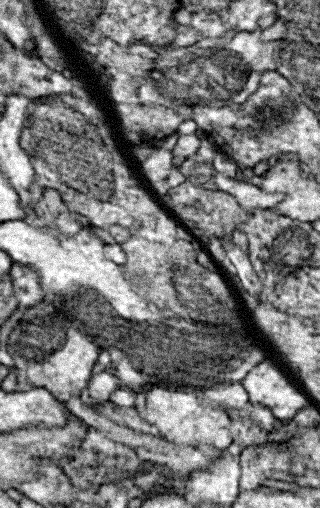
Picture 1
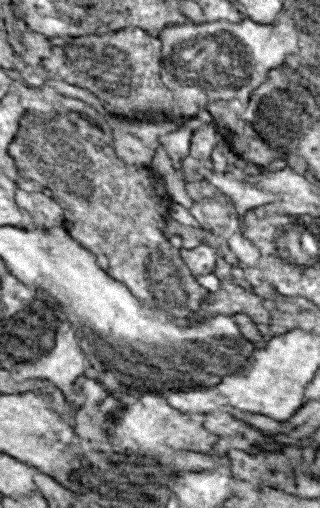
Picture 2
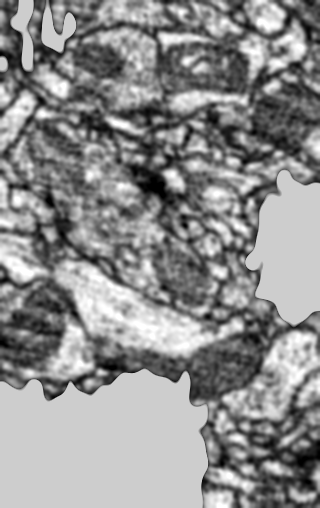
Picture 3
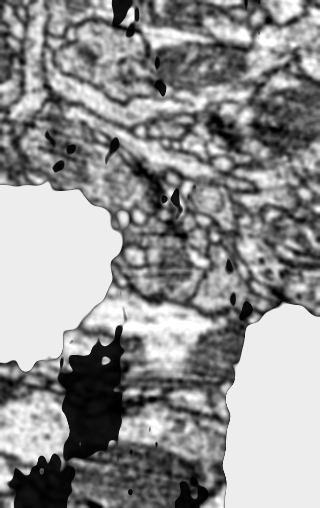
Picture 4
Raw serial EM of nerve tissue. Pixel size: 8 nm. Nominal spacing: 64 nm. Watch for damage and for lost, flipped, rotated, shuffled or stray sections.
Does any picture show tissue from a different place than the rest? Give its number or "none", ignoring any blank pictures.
none

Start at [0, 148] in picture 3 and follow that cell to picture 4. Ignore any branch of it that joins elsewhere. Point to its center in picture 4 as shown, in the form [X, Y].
[36, 93]

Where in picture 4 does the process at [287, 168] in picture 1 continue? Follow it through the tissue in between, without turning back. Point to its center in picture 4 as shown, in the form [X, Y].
[275, 185]

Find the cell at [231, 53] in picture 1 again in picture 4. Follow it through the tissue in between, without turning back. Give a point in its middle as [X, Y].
[195, 74]

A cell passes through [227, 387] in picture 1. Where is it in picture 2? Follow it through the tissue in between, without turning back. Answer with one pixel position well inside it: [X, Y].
[201, 402]

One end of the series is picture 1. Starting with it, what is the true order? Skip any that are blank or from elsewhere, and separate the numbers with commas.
1, 2, 3, 4

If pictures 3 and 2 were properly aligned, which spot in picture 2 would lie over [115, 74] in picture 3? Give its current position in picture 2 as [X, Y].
[114, 77]

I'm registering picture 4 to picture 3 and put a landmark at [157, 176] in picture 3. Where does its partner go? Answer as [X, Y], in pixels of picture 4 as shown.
[159, 174]

